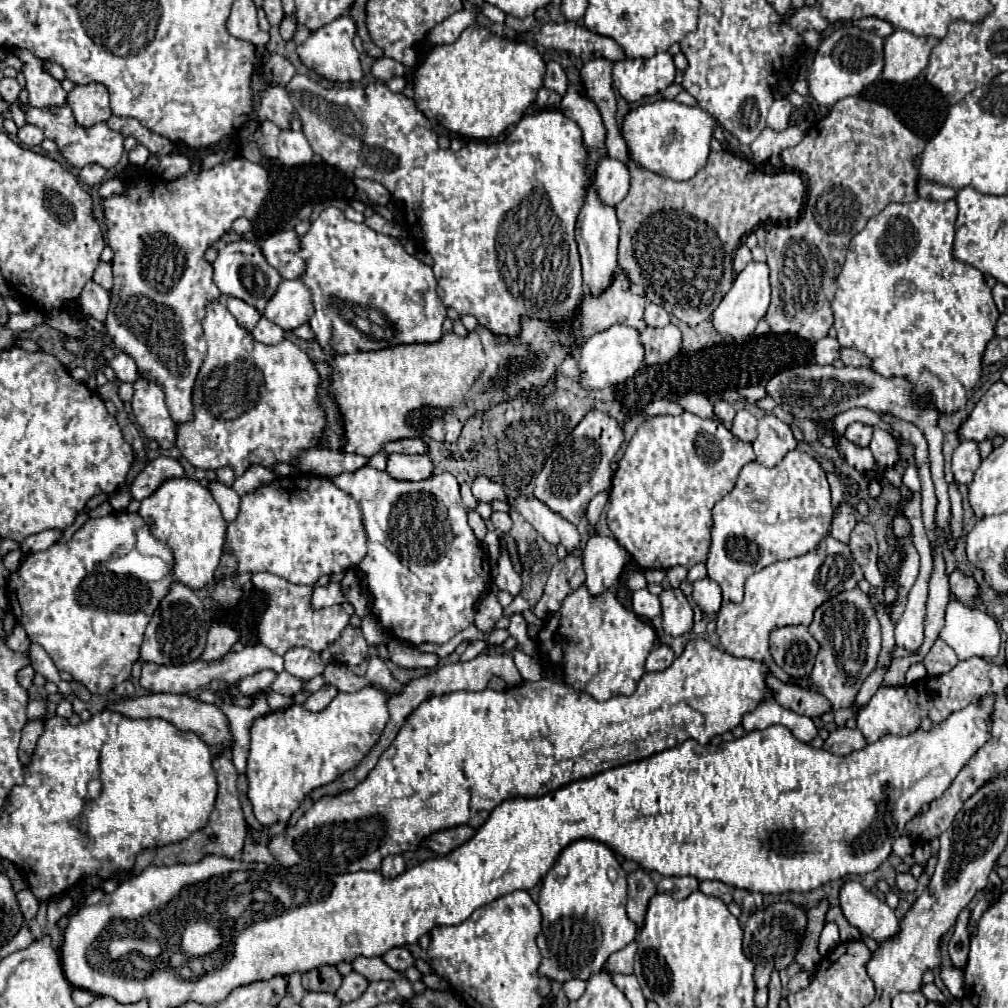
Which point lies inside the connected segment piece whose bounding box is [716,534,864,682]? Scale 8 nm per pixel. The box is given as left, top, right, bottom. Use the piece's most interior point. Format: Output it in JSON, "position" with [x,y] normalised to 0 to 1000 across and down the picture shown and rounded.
{"position":[781,587]}

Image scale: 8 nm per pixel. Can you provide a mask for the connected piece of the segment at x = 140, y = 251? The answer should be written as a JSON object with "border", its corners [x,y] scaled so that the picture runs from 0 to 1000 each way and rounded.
{"border":[[[234,155],[228,161],[214,163],[210,169],[190,165],[190,169],[181,177],[163,181],[153,188],[143,185],[143,181],[129,183],[121,194],[103,198],[107,242],[113,248],[113,288],[109,292],[111,306],[105,315],[105,327],[111,339],[135,357],[139,373],[161,383],[165,401],[175,421],[183,421],[192,415],[190,383],[204,353],[204,339],[198,319],[202,313],[202,304],[208,298],[220,296],[210,278],[210,264],[200,254],[204,246],[208,246],[222,230],[228,228],[234,216],[254,218],[264,196],[264,177],[266,171],[258,163]]]}

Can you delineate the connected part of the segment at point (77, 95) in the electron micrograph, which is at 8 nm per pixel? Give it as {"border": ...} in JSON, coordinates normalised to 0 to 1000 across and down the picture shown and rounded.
{"border":[[[101,83],[73,85],[73,89],[67,93],[67,105],[73,111],[75,123],[81,127],[105,121],[111,115],[107,103],[107,91]]]}

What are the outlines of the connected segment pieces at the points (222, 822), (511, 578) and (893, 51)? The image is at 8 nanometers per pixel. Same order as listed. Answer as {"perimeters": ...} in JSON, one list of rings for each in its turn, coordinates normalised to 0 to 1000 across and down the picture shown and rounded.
{"perimeters":[[[[212,752],[212,764],[214,764],[214,772],[216,772],[216,792],[214,792],[214,802],[208,808],[206,819],[192,825],[188,831],[175,835],[175,837],[167,837],[161,841],[145,841],[135,849],[135,859],[131,863],[131,867],[141,867],[149,857],[155,859],[169,859],[169,857],[188,857],[188,855],[196,855],[198,851],[206,849],[206,847],[214,847],[214,849],[224,849],[224,851],[236,851],[240,841],[242,841],[242,831],[244,831],[244,815],[240,810],[240,802],[236,796],[236,786],[234,786],[234,764],[230,754],[226,752]]],[[[498,542],[498,552],[494,556],[494,563],[492,563],[492,573],[490,573],[492,581],[496,585],[502,585],[506,587],[508,591],[514,591],[518,587],[518,577],[516,577],[516,571],[510,567],[508,560],[506,560],[506,554],[504,554],[504,548],[500,546]]],[[[887,30],[879,38],[877,48],[877,71],[875,75],[883,81],[903,81],[919,65],[925,54],[925,48],[931,44],[931,38],[907,36],[899,30]]]]}

